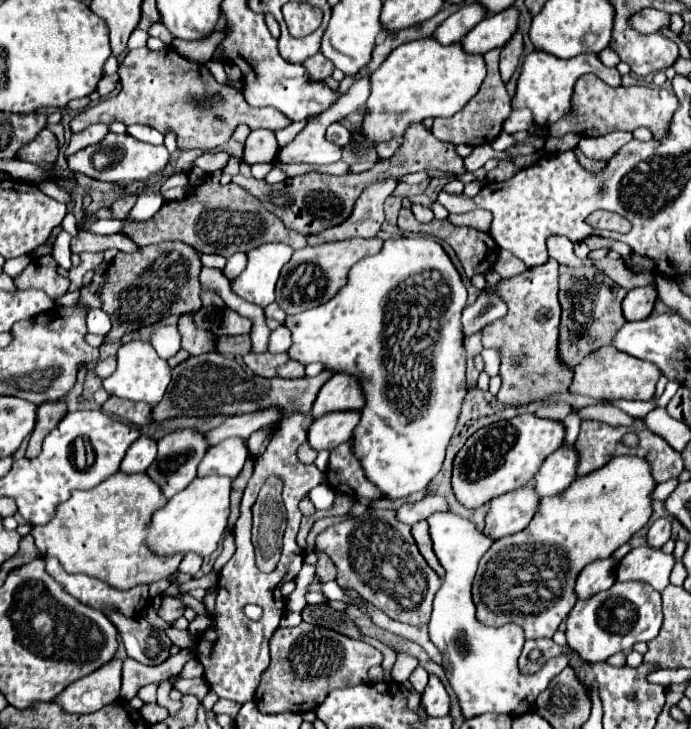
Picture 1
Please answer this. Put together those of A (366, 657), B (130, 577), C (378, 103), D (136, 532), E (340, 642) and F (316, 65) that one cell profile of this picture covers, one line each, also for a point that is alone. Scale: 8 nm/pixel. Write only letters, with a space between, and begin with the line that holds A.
A E
B D
C
F

